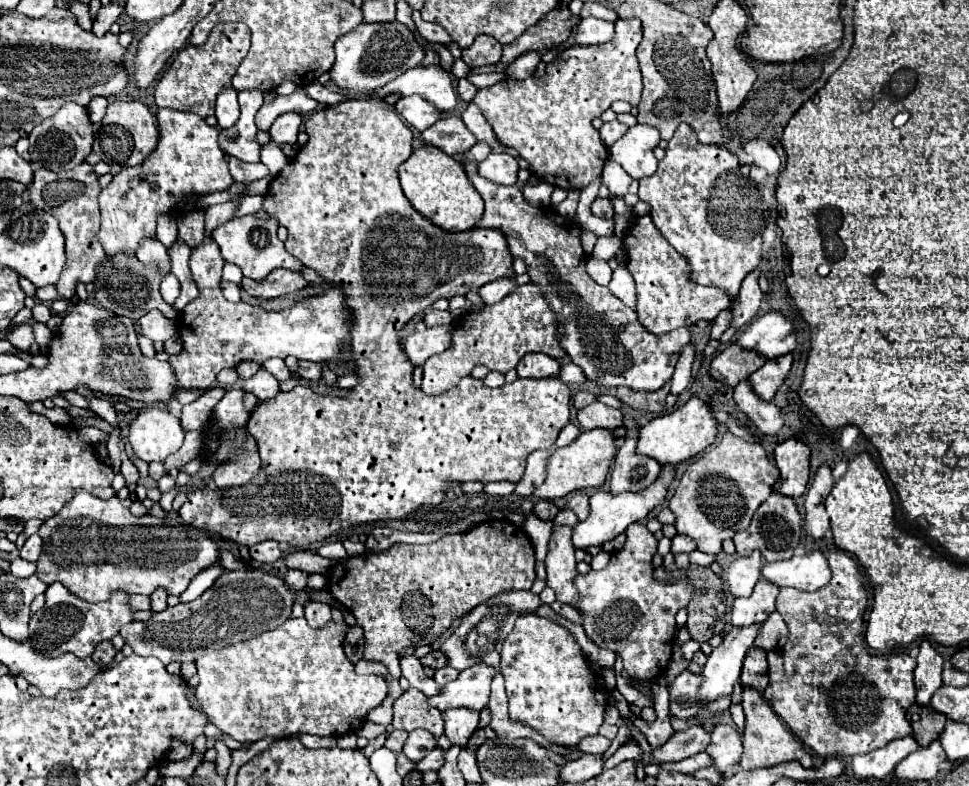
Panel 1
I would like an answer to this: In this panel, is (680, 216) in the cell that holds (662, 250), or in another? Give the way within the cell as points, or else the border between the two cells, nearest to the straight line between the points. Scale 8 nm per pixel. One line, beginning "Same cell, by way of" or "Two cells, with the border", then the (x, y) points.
Two cells, with the border (649, 214), (658, 231), (688, 262), (691, 269), (690, 279), (703, 286), (723, 289), (728, 295)

